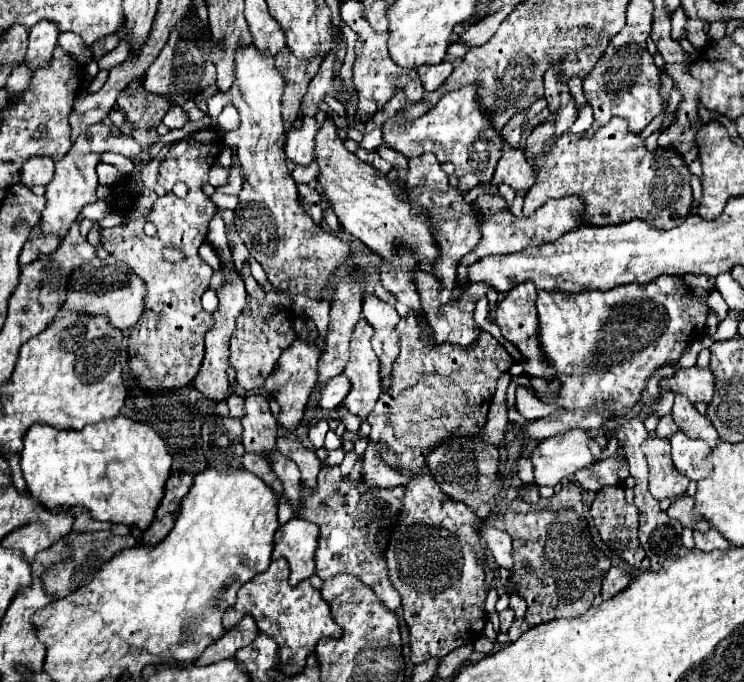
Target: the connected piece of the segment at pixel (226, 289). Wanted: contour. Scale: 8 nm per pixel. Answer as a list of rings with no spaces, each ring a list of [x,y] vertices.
[[[234,273],[220,289],[218,289],[218,299],[220,299],[220,305],[218,309],[212,313],[214,317],[214,325],[212,329],[208,329],[206,333],[206,355],[204,355],[204,361],[202,361],[202,367],[198,371],[198,375],[194,377],[194,385],[204,393],[204,397],[208,399],[214,399],[214,401],[222,401],[228,397],[228,367],[230,367],[230,337],[234,333],[234,325],[236,325],[236,319],[244,313],[246,309],[246,299],[248,299],[248,293],[244,289],[244,283],[242,283],[242,277],[238,273]]]

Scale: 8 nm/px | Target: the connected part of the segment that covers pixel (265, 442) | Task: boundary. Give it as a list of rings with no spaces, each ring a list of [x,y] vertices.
[[[250,393],[244,397],[244,415],[242,415],[242,443],[246,451],[268,455],[276,445],[278,425],[268,407],[268,397],[262,393]]]

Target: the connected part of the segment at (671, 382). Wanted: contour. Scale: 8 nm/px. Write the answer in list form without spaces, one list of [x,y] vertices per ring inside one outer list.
[[[686,367],[674,373],[672,377],[664,377],[660,381],[660,389],[672,389],[674,393],[684,393],[692,403],[710,403],[714,395],[714,373],[708,367]]]

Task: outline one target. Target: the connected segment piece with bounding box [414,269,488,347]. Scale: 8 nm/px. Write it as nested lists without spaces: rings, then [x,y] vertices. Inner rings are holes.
[[[416,269],[414,273],[414,285],[418,289],[418,295],[420,295],[420,301],[422,301],[422,309],[426,313],[426,321],[428,325],[432,327],[434,331],[434,339],[436,343],[452,343],[452,345],[458,345],[458,347],[470,347],[476,337],[478,337],[478,325],[474,323],[474,305],[480,297],[486,295],[486,289],[488,285],[486,283],[468,283],[468,285],[462,285],[460,287],[460,297],[458,299],[452,299],[448,301],[446,305],[442,305],[438,301],[438,277],[434,277],[432,273],[426,273],[422,269]]]

